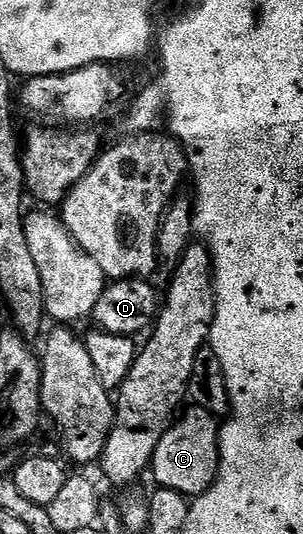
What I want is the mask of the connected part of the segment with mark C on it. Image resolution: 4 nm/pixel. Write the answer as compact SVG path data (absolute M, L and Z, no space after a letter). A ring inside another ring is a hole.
M194 405L184 406L161 437L161 445L157 445L151 459L149 471L155 474L154 482L165 489L177 489L177 493L188 497L209 491L219 476L220 434L221 423L216 416Z

